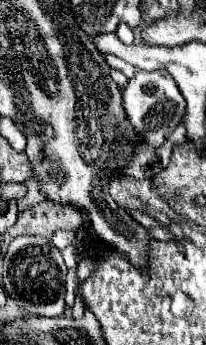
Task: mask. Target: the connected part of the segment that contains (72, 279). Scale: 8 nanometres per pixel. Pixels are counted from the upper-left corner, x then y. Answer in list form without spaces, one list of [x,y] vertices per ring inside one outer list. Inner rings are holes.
[[[69,269],[67,278],[65,281],[65,290],[66,290],[66,296],[65,296],[65,302],[66,305],[73,305],[73,301],[75,301],[75,293],[77,291],[77,285],[78,283],[78,276],[77,276],[77,269]]]

